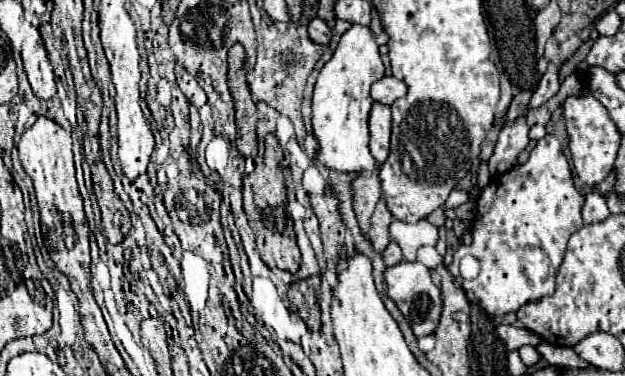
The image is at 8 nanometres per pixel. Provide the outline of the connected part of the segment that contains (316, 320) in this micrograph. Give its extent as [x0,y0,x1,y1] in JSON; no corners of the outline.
[287,275,321,331]

